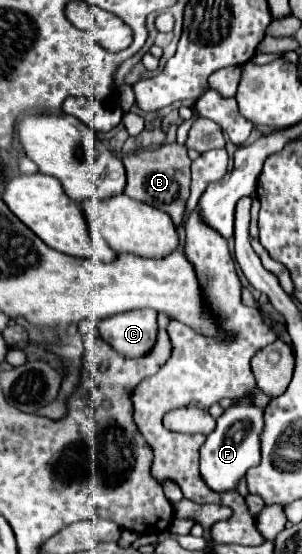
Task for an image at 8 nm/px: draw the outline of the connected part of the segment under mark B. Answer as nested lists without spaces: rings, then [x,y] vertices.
[[[165,144],[157,150],[123,156],[123,164],[127,170],[125,194],[133,200],[145,202],[153,208],[167,212],[173,218],[173,224],[181,226],[189,198],[189,186],[191,186],[191,170],[189,170],[191,160],[187,156],[187,148],[179,144]]]

